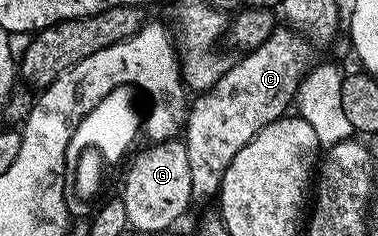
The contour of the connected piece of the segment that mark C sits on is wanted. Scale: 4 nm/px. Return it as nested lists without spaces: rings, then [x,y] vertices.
[[[286,26],[275,27],[268,42],[247,51],[242,64],[234,62],[213,88],[193,97],[184,125],[188,170],[192,173],[192,197],[217,197],[224,170],[228,170],[232,158],[236,158],[264,126],[287,115],[289,108],[286,107],[289,104],[291,107],[297,97],[298,86],[311,63],[310,51],[311,45],[297,31]]]

